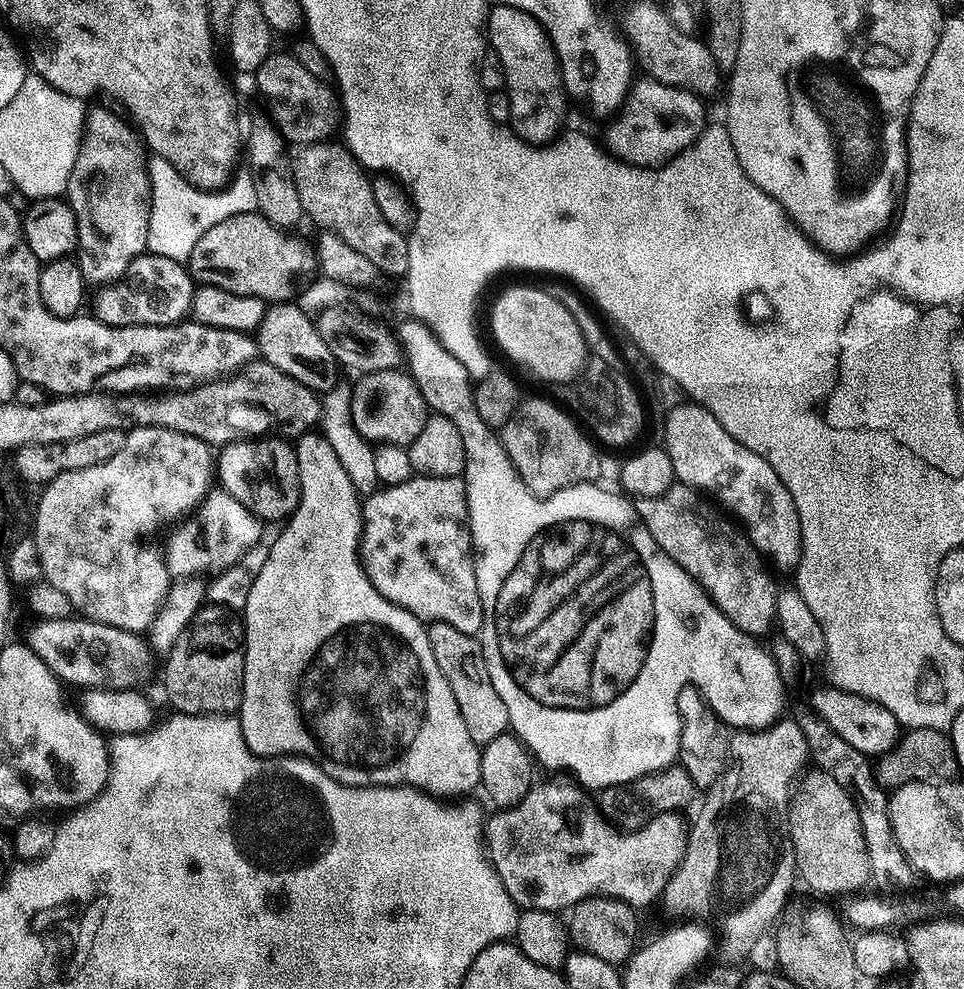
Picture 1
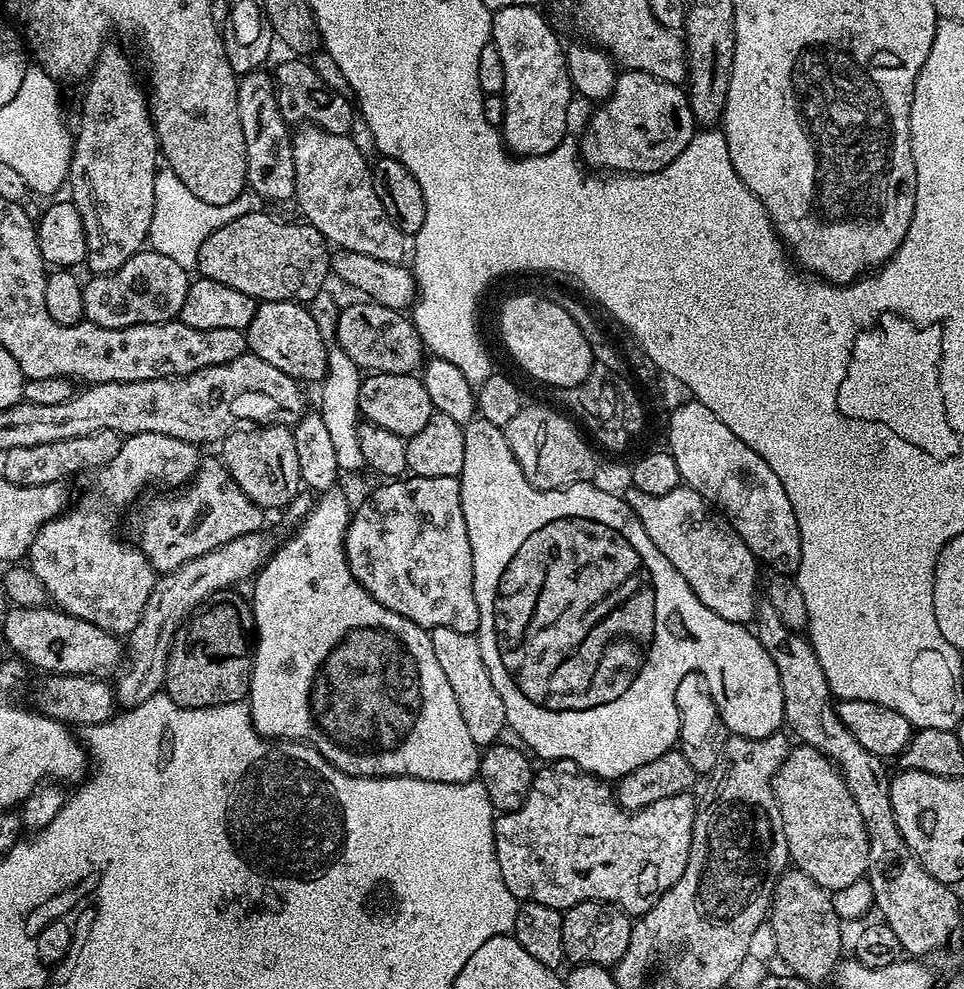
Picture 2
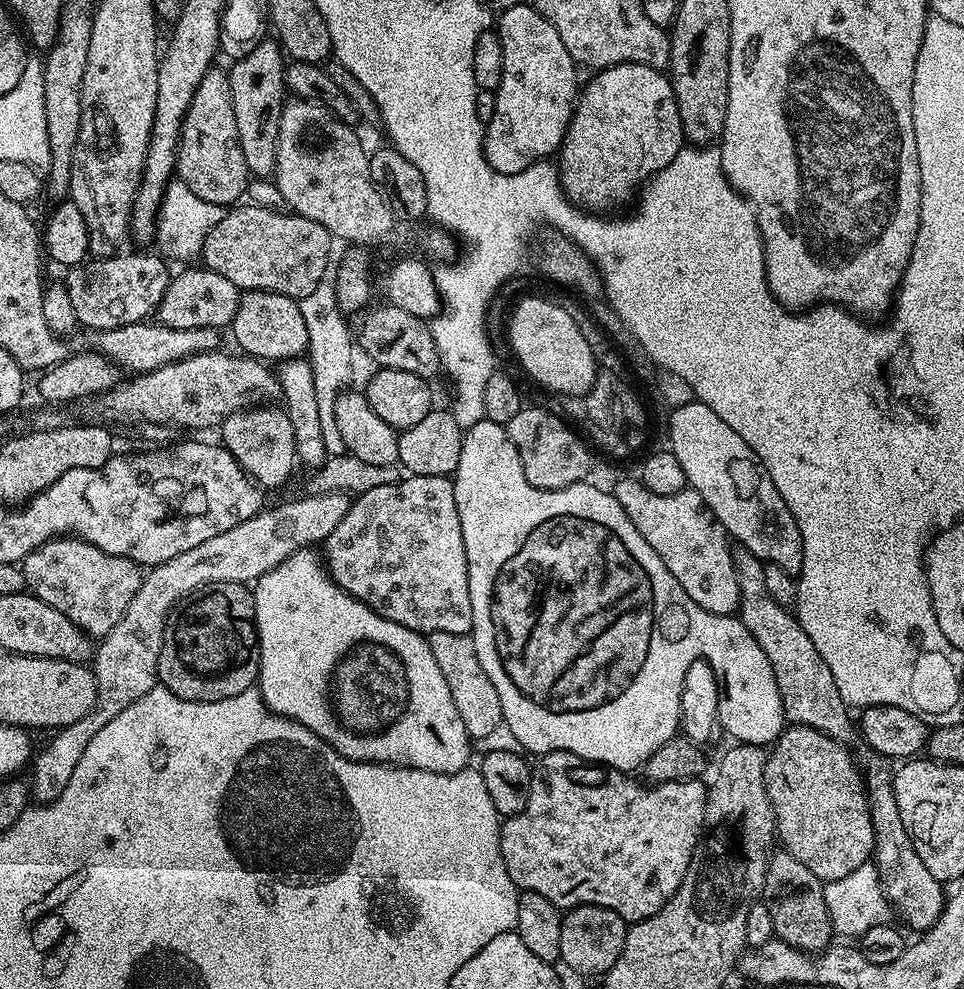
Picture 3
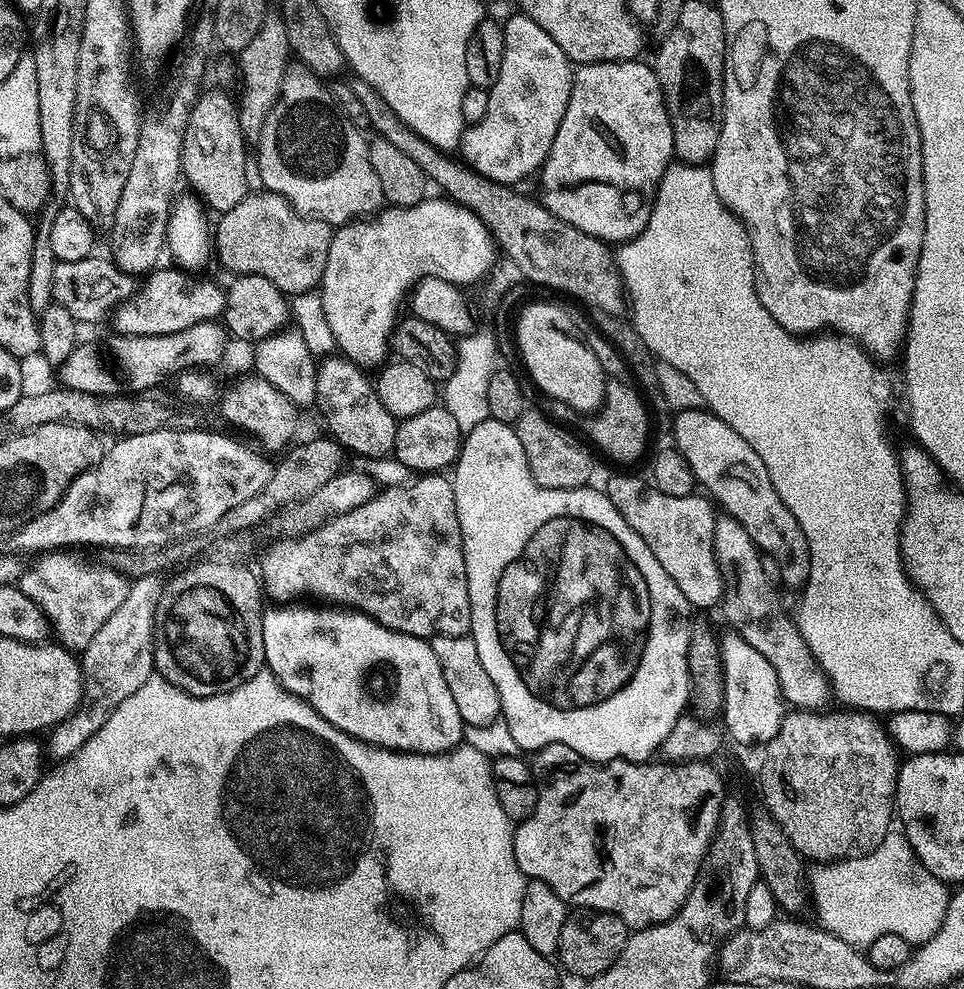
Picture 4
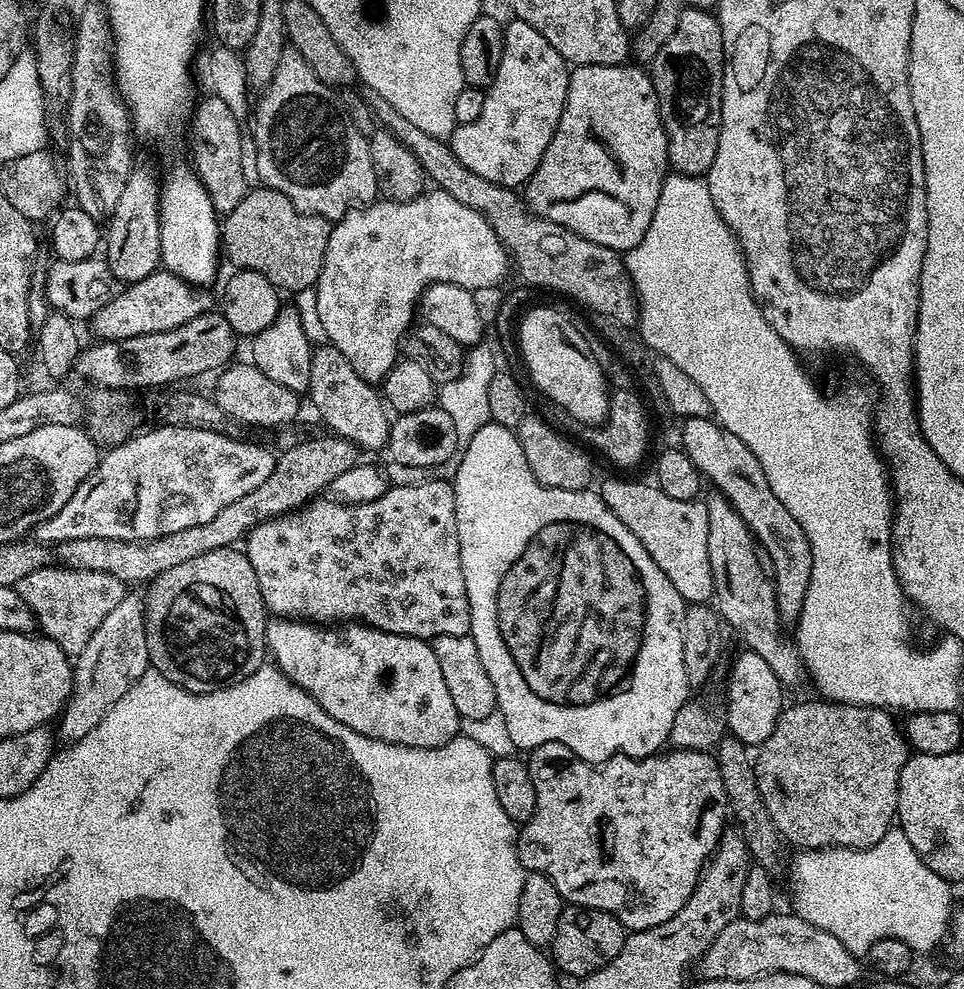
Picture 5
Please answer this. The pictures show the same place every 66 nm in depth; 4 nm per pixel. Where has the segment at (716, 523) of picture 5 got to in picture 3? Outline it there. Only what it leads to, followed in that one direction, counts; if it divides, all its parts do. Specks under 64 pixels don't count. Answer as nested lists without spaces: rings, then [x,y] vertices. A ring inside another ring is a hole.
[[[740,550],[735,553],[736,573],[738,574],[738,586],[740,587],[740,607],[738,618],[750,630],[754,642],[762,646],[762,654],[770,658],[770,666],[774,670],[774,678],[778,682],[778,690],[782,698],[782,710],[784,711],[785,721],[789,725],[801,724],[810,726],[830,738],[834,738],[845,748],[855,750],[854,756],[858,761],[858,767],[864,778],[864,790],[868,793],[868,809],[870,818],[874,826],[874,842],[876,850],[874,853],[874,863],[880,875],[880,885],[884,888],[884,895],[888,897],[889,905],[916,931],[916,934],[923,934],[938,922],[944,912],[946,903],[945,885],[926,870],[922,858],[918,858],[918,850],[914,850],[914,842],[910,842],[910,834],[906,834],[906,825],[902,822],[902,814],[898,814],[898,798],[894,798],[894,764],[889,757],[881,752],[875,752],[873,748],[861,746],[862,737],[857,725],[848,717],[850,705],[844,701],[842,694],[838,694],[838,686],[834,682],[834,674],[830,674],[830,666],[826,666],[826,661],[822,659],[822,654],[818,654],[814,642],[810,642],[810,634],[802,630],[802,626],[796,620],[795,615],[785,605],[774,602],[770,598],[770,590],[766,590],[765,575],[763,574],[764,564],[754,554],[747,550]]]

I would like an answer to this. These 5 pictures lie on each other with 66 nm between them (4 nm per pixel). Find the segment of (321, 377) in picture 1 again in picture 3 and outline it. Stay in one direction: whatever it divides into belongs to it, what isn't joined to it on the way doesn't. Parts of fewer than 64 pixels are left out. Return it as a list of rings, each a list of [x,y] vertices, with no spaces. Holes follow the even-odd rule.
[[[248,290],[238,302],[238,310],[230,325],[230,333],[236,339],[241,353],[265,362],[279,362],[300,358],[308,351],[305,319],[297,301],[286,294]]]

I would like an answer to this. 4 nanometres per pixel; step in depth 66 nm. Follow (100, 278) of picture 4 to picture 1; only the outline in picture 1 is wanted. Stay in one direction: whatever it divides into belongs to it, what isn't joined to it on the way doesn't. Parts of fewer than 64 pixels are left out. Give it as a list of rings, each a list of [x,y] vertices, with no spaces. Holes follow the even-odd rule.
[[[145,254],[136,256],[120,280],[105,284],[93,302],[95,319],[110,326],[162,326],[181,323],[192,311],[194,281],[179,260]]]

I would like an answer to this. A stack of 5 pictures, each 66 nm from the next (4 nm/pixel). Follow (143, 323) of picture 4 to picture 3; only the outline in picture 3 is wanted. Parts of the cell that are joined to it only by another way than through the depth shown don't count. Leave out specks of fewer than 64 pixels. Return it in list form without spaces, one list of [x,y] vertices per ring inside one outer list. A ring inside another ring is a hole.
[[[188,266],[185,272],[180,272],[171,277],[168,281],[168,289],[162,298],[158,309],[159,323],[177,328],[178,330],[194,330],[195,328],[214,328],[224,330],[231,325],[234,314],[238,310],[238,302],[242,295],[241,289],[234,286],[227,278],[222,278],[222,274],[214,274],[214,270],[203,266]]]

